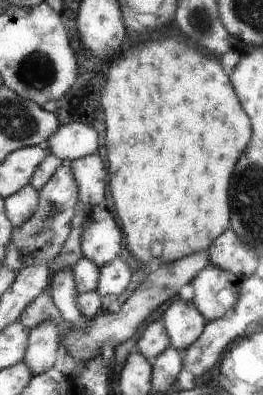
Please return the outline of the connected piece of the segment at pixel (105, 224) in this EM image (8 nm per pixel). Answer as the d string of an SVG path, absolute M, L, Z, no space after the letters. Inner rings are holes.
M104 205L93 207L84 223L82 255L101 269L120 256L124 235L115 223L113 211Z

